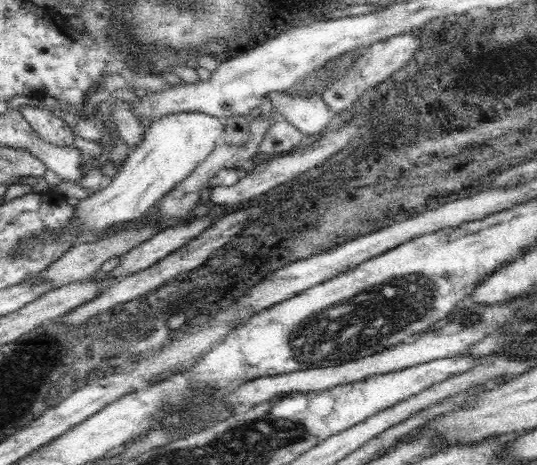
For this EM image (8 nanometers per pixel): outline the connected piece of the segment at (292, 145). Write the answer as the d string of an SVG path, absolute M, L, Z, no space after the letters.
M277 118L259 143L259 151L265 154L287 153L298 148L303 134L285 119Z

